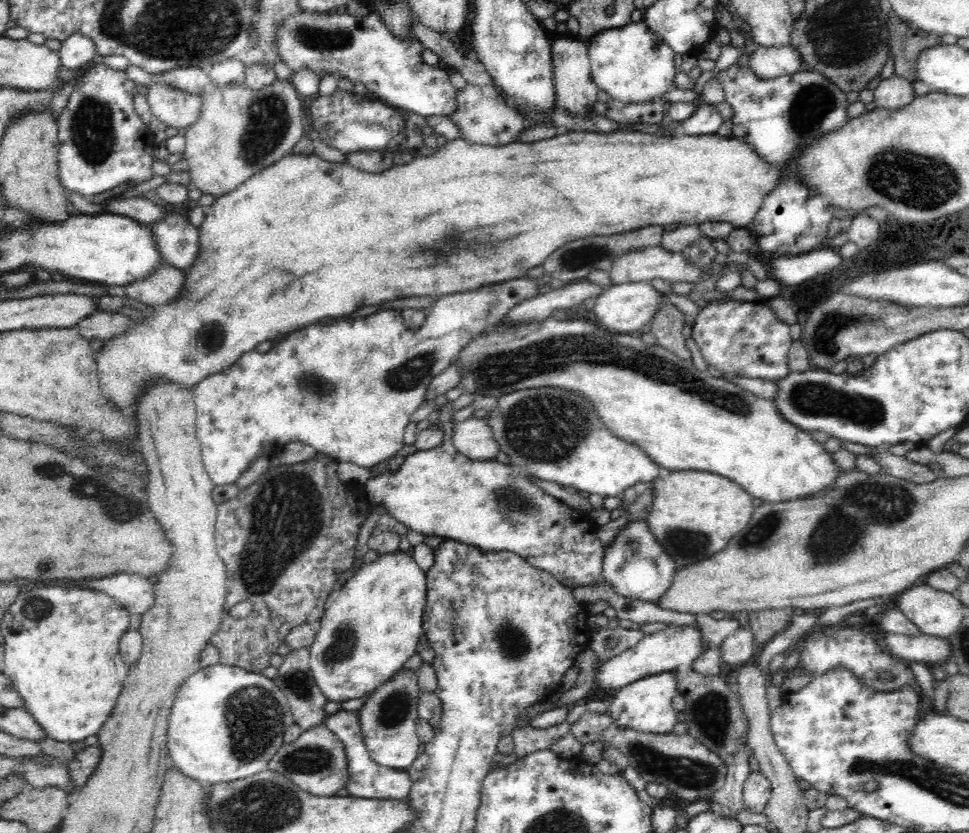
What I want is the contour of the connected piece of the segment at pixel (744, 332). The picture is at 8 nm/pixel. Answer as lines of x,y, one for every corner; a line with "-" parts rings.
718,300
700,308
693,325
691,337
698,344
707,364
714,366
726,374
756,378
766,381
778,381
788,376
788,350
793,343
789,325
778,318
771,302
766,301
735,301

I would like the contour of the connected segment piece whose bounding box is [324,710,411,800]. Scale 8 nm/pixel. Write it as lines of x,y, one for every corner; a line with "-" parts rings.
340,710
336,714
326,716
324,722
326,727
344,743
346,758
348,759
348,773
350,773
350,780
345,787
350,795
372,800
404,800
404,798
407,798
411,790
410,775
405,770
380,766
370,758
365,747
360,723
358,723
358,712

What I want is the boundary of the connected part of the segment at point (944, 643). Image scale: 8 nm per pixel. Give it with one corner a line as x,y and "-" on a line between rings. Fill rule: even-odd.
885,633
882,644
886,653
900,660
916,662
946,662
951,659
952,648
947,639
938,636
904,636

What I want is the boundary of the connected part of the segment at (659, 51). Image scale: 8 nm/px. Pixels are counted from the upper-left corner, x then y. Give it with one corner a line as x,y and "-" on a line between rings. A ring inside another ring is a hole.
644,21
631,22
620,28
610,28
594,35
588,40
588,54
591,60
591,75
598,90
604,90
608,98
620,101
623,105
640,102
656,102
674,86
674,76
679,69
674,65
676,53
657,34
644,24

